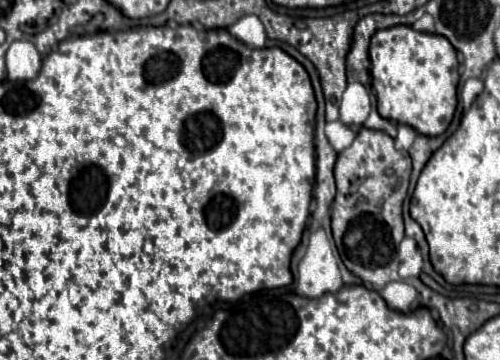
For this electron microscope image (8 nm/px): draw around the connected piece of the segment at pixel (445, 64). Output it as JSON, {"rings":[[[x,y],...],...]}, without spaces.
{"rings":[[[394,25],[376,31],[370,41],[372,87],[378,99],[378,113],[384,119],[408,123],[422,135],[442,135],[458,105],[458,59],[444,35],[422,33],[410,25]]]}

